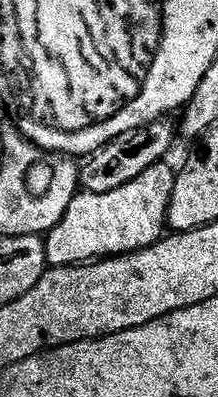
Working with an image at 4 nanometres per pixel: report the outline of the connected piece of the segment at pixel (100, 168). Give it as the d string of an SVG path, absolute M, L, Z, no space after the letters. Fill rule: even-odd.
M157 120L150 126L139 126L137 130L122 132L110 144L106 144L101 150L87 155L85 166L79 167L80 184L79 189L89 194L101 194L102 192L114 192L114 188L122 188L122 184L130 184L146 168L165 161L172 150L172 141L176 134L168 120Z

